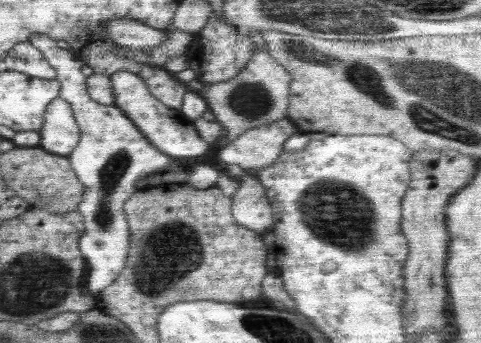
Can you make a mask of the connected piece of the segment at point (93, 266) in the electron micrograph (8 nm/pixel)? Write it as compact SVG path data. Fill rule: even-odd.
M30 34L29 42L40 49L44 59L56 70L56 79L60 82L59 97L64 101L68 101L72 108L78 129L80 130L80 138L76 148L67 158L70 161L72 170L76 177L86 186L84 198L81 205L76 208L82 214L84 222L84 233L78 243L80 253L84 256L87 266L86 291L92 298L112 284L118 275L122 272L124 264L126 264L126 256L128 256L128 246L130 246L130 229L126 213L123 211L124 203L132 194L138 191L142 186L145 178L149 175L160 173L166 174L166 171L180 171L182 163L178 159L174 159L161 153L155 149L148 140L146 140L138 128L128 119L128 116L116 105L102 105L94 101L87 92L86 79L82 74L84 63L70 49L62 49L56 45L56 40L44 34Z

